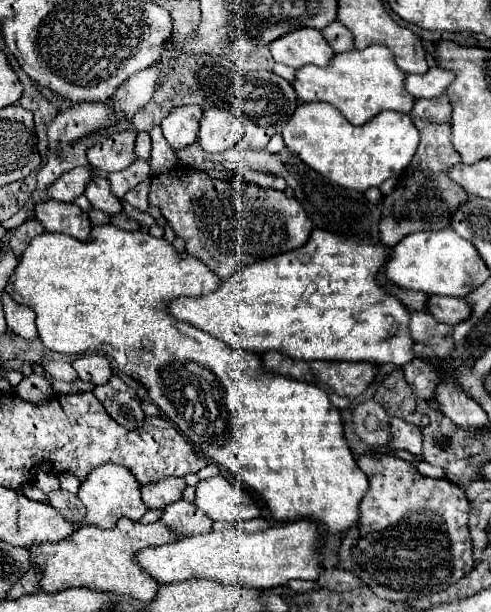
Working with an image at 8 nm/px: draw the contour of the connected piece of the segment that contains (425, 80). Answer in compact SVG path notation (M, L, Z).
M430 68L426 74L406 74L404 88L410 92L416 100L420 98L434 98L446 92L446 86L452 84L454 74L442 68Z

